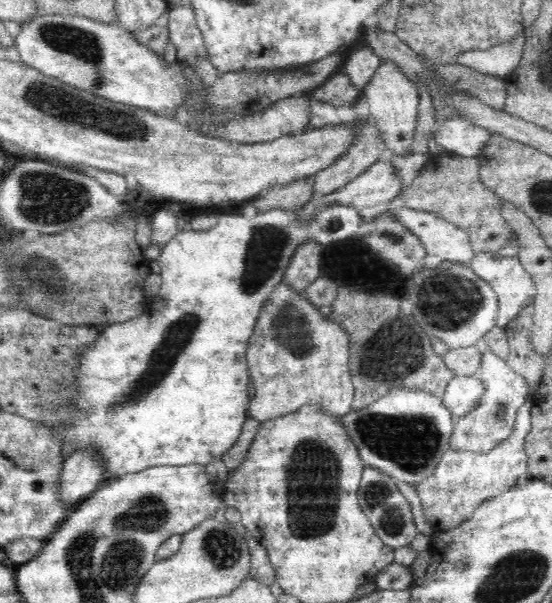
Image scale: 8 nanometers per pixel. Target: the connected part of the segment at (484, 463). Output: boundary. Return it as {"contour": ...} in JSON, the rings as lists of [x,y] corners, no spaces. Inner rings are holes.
{"contour":[[[527,398],[520,407],[512,435],[494,446],[488,453],[464,450],[447,451],[440,459],[434,473],[414,485],[421,500],[426,520],[438,527],[436,531],[452,530],[463,525],[480,508],[480,505],[500,493],[506,493],[518,483],[518,477],[528,476],[528,456],[525,452],[525,437],[530,431],[530,409],[534,399]]]}

